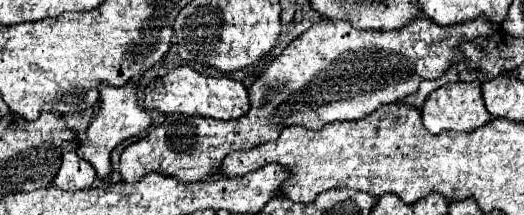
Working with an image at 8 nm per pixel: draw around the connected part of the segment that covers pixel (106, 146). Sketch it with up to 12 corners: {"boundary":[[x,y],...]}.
{"boundary":[[102,83],[100,113],[78,155],[104,181],[112,149],[140,135],[152,119],[136,85]]}

